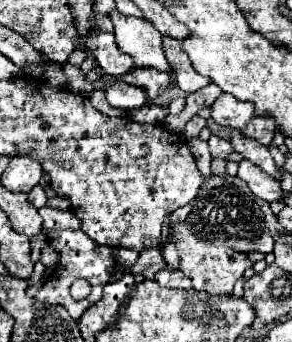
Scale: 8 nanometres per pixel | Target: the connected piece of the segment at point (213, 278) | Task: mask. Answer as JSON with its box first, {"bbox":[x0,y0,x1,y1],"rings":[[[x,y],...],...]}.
{"bbox":[173,221,251,295],"rings":[[[179,221],[173,227],[173,235],[175,235],[177,249],[179,249],[179,259],[181,259],[179,269],[193,281],[193,289],[197,289],[197,291],[207,291],[213,295],[229,295],[229,293],[233,293],[235,281],[245,273],[247,267],[251,267],[245,253],[237,253],[237,251],[225,249],[225,247],[213,247],[211,243],[203,243],[201,239],[197,241],[197,237],[191,233],[187,221]]]}

